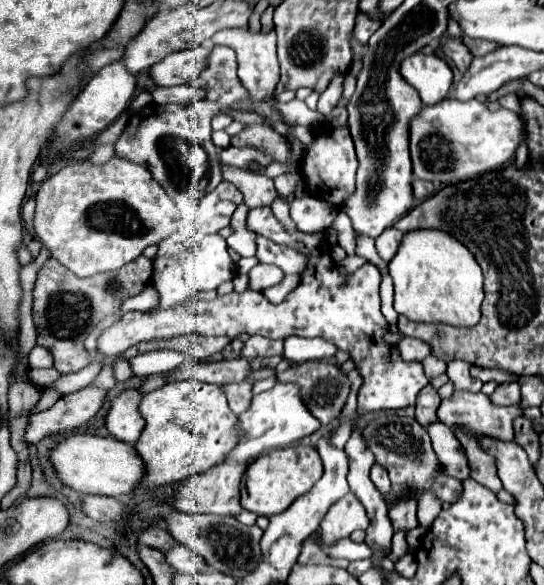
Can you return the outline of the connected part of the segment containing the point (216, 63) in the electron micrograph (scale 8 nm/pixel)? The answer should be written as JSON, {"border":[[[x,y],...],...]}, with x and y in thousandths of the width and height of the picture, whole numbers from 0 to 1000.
{"border":[[[395,79],[384,99],[384,116],[362,130],[355,147],[377,154],[381,171],[395,171],[410,181],[428,181],[454,168],[454,154],[436,133],[436,99],[417,79]]]}

